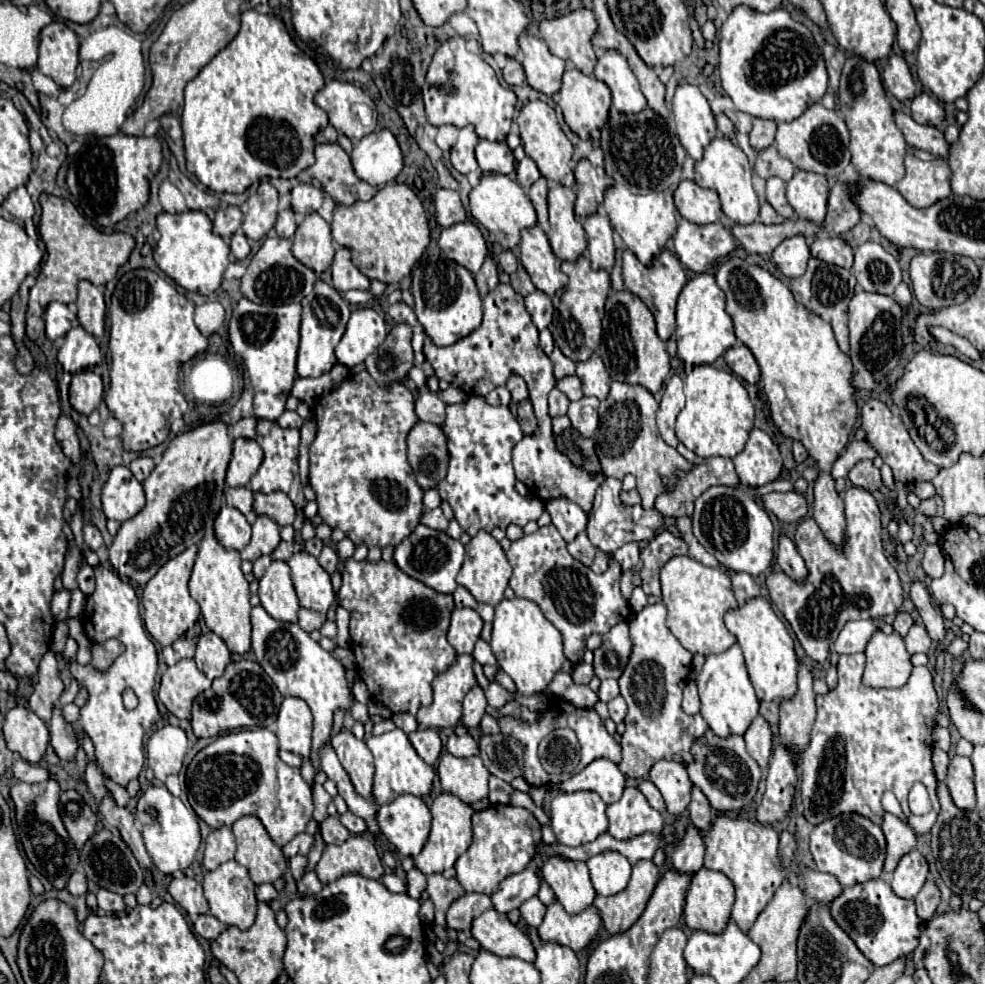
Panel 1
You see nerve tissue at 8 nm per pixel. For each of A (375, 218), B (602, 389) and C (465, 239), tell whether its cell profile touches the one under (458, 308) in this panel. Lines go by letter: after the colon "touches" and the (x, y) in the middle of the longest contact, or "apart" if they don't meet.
A: touches (416, 263)
B: apart
C: touches (456, 262)

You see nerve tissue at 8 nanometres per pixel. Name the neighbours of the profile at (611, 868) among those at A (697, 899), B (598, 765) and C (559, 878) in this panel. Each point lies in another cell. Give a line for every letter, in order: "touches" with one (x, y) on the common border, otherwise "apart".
A: apart
B: apart
C: touches (590, 878)

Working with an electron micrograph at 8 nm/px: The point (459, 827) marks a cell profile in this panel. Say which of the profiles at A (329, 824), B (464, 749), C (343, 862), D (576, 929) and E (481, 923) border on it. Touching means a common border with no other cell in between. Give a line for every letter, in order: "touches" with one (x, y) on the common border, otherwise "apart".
A: apart
B: apart
C: apart
D: apart
E: apart

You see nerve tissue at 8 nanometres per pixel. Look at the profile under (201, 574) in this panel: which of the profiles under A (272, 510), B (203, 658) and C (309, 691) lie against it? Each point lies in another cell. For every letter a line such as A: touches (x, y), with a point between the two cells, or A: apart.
A: apart
B: touches (222, 639)
C: touches (251, 628)

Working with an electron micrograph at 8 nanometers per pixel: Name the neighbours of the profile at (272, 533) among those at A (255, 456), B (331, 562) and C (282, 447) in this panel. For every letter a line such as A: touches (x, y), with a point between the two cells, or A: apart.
A: apart
B: apart
C: apart

